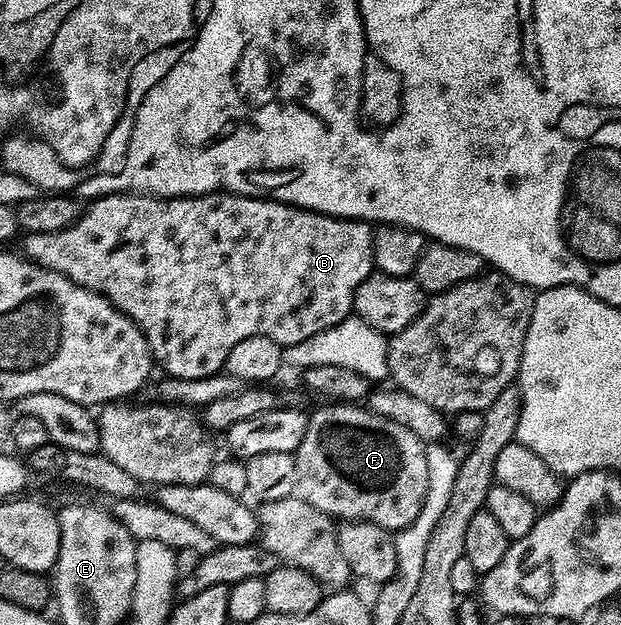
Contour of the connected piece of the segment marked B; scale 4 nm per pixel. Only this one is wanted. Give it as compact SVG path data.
M115 192L109 196L98 196L92 204L83 209L73 224L57 232L46 234L27 233L23 237L23 255L35 260L44 268L62 274L78 286L88 288L104 296L122 314L126 314L138 326L152 351L152 359L168 376L183 380L206 378L221 371L234 346L242 338L265 336L274 338L281 346L297 344L338 322L353 315L352 303L358 286L372 275L372 233L373 225L367 220L343 220L340 216L327 216L321 212L311 212L308 208L297 208L295 204L284 204L281 200L269 200L263 196L237 196L234 192L207 192L205 196L170 196L161 198L143 192Z

